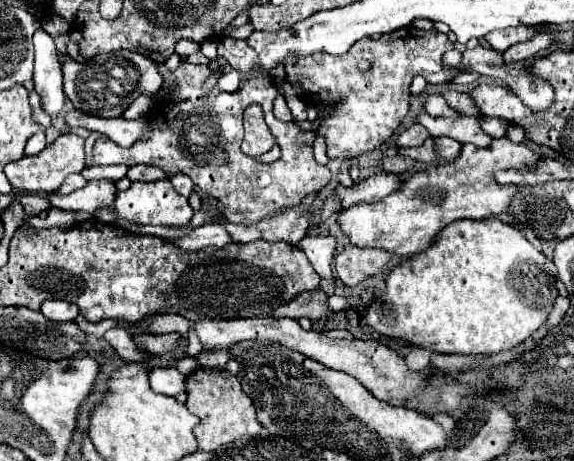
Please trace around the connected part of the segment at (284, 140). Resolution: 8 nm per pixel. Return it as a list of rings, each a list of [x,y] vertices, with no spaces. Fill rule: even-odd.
[[[159,63],[161,75],[165,79],[165,87],[167,85],[177,85],[177,91],[171,93],[167,99],[157,99],[155,109],[149,115],[149,121],[153,125],[153,131],[139,139],[137,143],[133,143],[131,147],[119,147],[113,141],[97,141],[93,147],[93,165],[115,165],[115,163],[125,163],[125,165],[137,165],[137,163],[145,163],[145,165],[155,165],[167,171],[167,175],[175,175],[175,173],[185,173],[193,179],[193,183],[199,187],[201,193],[205,195],[213,195],[223,203],[223,215],[231,221],[231,223],[243,223],[243,225],[251,225],[259,219],[263,219],[269,213],[275,213],[281,207],[293,207],[297,205],[305,195],[321,191],[329,181],[331,181],[331,171],[327,165],[319,165],[313,157],[313,135],[311,133],[301,133],[301,129],[297,127],[297,123],[283,123],[273,115],[273,99],[277,95],[275,85],[271,85],[271,77],[261,75],[259,83],[249,81],[249,101],[245,101],[245,93],[241,93],[241,89],[237,89],[235,93],[221,93],[221,91],[211,91],[209,95],[201,91],[203,81],[201,78],[208,77],[211,69],[203,64],[181,63],[175,71],[167,71],[163,63]],[[169,99],[179,99],[177,107],[167,107]],[[251,103],[259,103],[263,107],[265,113],[265,121],[271,129],[271,133],[277,137],[279,145],[281,145],[281,157],[269,165],[257,163],[255,159],[245,159],[245,155],[241,153],[239,145],[244,138],[243,127],[243,111],[245,107],[249,107]]]

